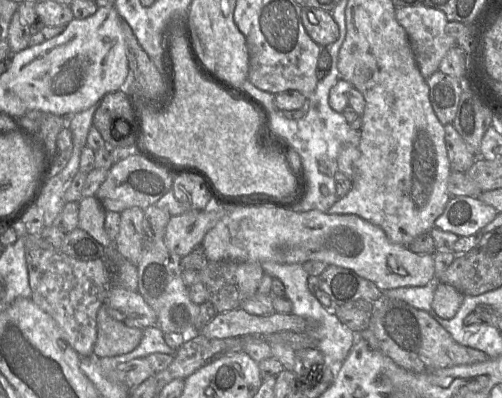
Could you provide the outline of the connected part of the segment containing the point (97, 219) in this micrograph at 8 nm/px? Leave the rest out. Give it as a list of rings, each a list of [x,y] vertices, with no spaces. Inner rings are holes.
[[[96,196],[80,200],[78,228],[88,232],[106,248],[113,247],[114,241],[109,238],[105,231],[105,216],[106,210]]]

